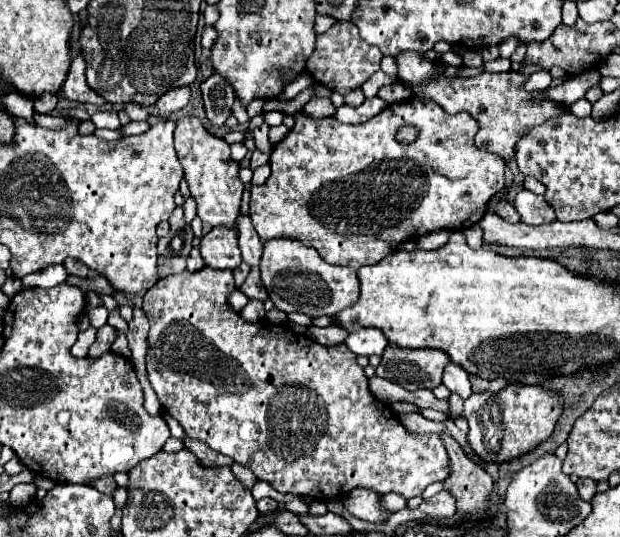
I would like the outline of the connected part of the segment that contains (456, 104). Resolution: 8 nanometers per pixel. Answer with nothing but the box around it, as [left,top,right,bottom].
[398,53,558,159]

